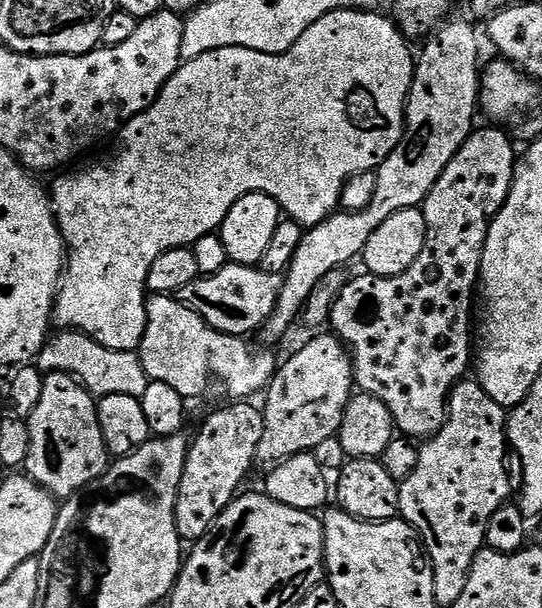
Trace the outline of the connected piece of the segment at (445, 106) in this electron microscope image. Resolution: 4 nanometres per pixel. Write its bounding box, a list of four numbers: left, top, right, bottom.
[258,20,481,344]

